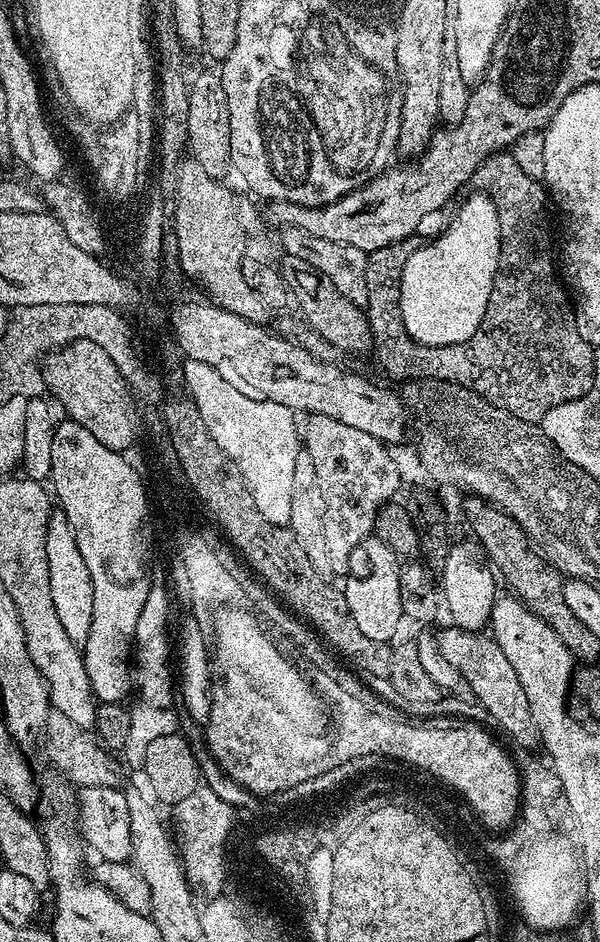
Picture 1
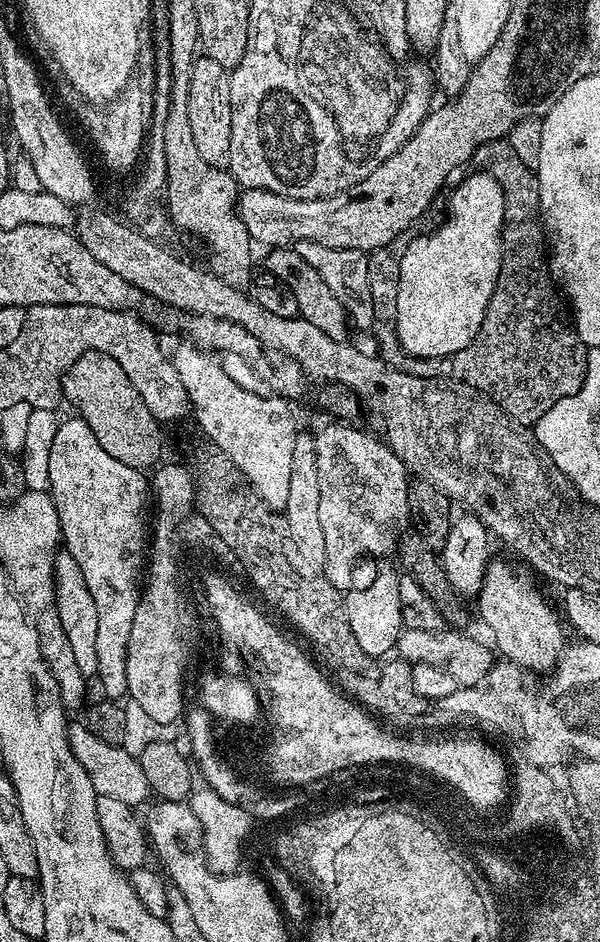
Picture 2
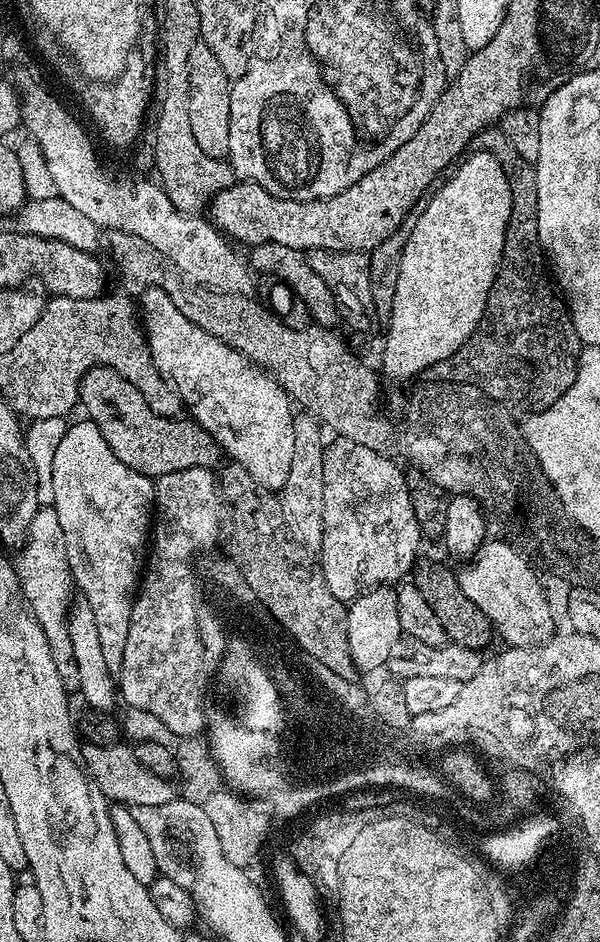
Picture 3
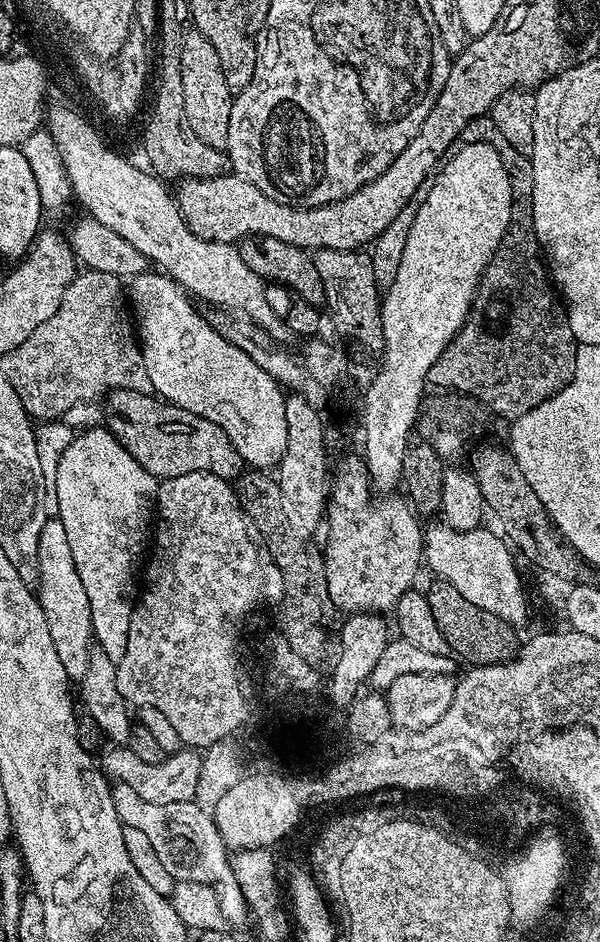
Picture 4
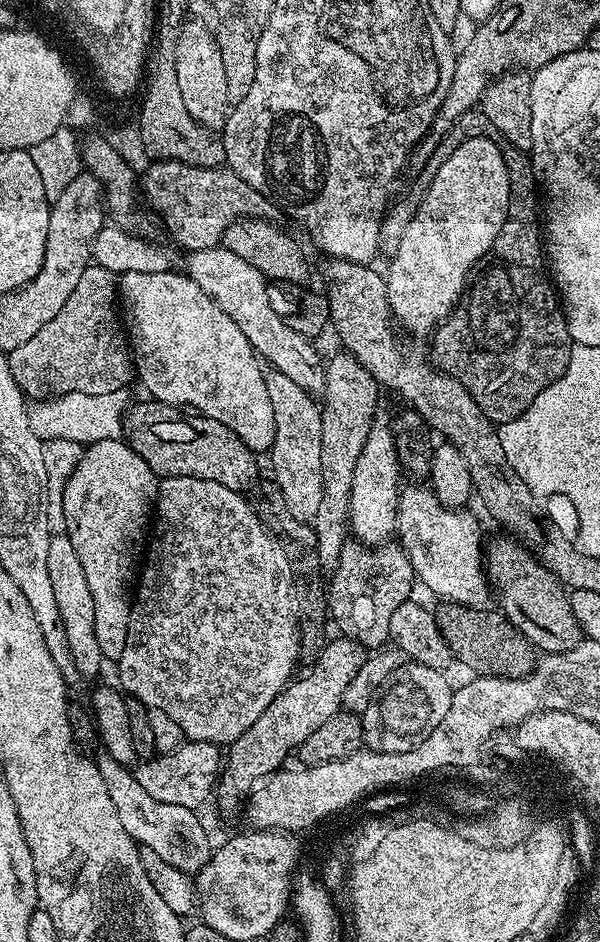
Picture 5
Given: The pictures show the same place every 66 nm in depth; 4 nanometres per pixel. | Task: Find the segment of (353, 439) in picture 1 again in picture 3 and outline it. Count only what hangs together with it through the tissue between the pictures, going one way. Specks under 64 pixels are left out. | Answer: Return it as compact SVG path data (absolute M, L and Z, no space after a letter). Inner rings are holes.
M336 436L324 446L322 458L322 542L320 562L325 574L325 584L340 600L351 602L357 596L381 586L392 586L403 581L413 571L421 555L422 537L414 506L410 506L410 490L406 490L405 469L387 460L383 451L362 446L358 442Z

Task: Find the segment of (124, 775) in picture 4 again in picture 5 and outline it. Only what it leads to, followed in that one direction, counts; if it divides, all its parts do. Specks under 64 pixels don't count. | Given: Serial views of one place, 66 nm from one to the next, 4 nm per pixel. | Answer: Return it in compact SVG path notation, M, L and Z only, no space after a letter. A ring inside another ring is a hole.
M184 742L172 752L157 754L137 763L134 771L142 790L146 790L150 798L166 802L170 806L186 806L196 810L209 803L217 787L218 777L222 772L222 752L210 742Z

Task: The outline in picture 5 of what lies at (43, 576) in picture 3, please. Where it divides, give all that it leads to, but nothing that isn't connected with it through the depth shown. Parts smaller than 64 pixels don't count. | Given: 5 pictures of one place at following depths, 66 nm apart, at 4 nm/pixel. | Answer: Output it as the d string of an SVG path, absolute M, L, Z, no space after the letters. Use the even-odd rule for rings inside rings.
M67 534L53 535L46 563L50 566L50 583L54 586L62 630L66 630L66 646L70 650L70 658L81 677L88 678L102 665L98 638L94 635L94 598L90 595L90 585L86 583L86 574L82 571L82 561L74 550L74 542L70 542Z

